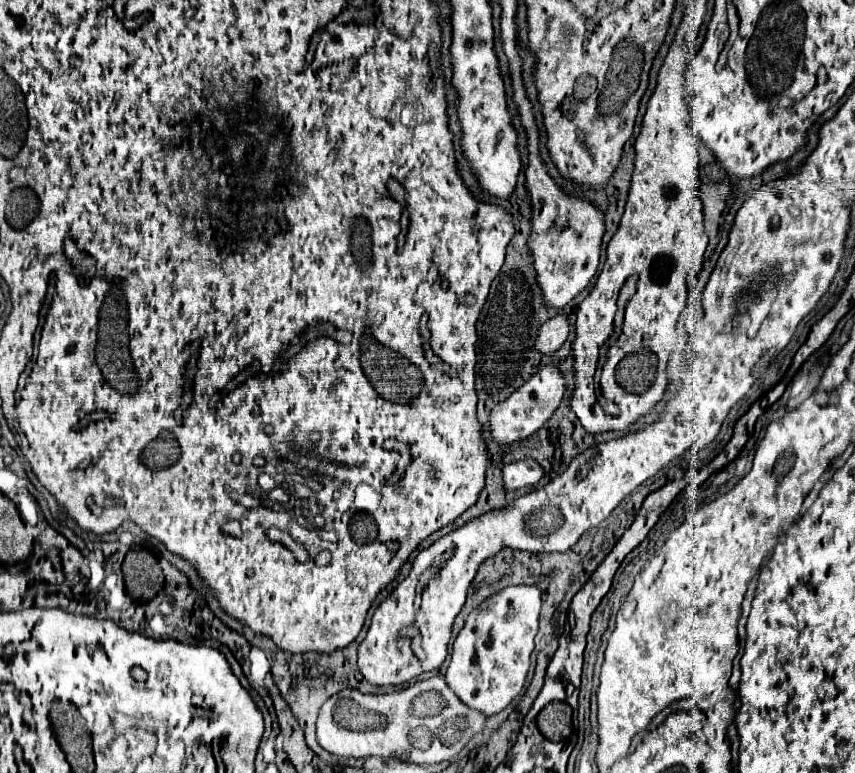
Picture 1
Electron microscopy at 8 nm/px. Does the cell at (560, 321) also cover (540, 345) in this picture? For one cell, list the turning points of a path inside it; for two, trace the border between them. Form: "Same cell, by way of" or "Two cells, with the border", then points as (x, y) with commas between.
Same cell, by way of (548, 332)

